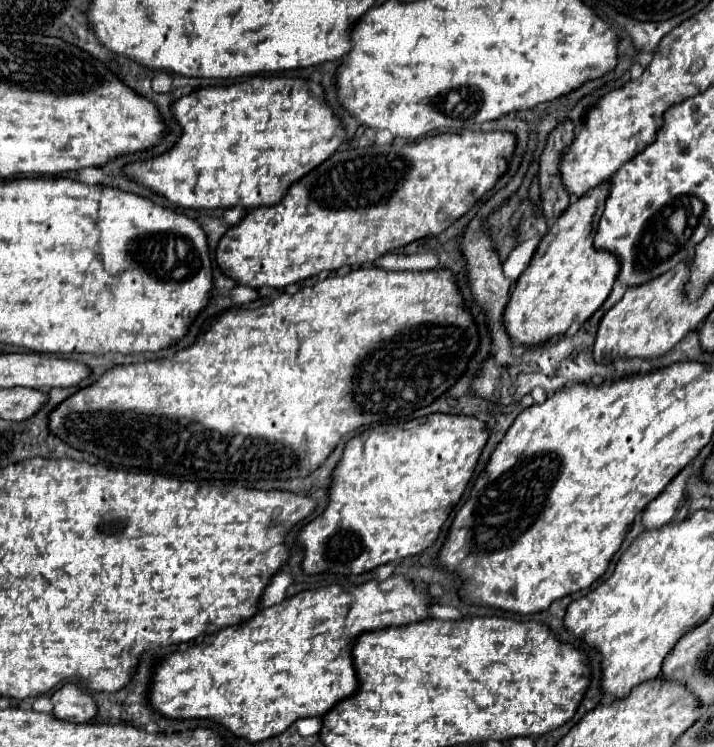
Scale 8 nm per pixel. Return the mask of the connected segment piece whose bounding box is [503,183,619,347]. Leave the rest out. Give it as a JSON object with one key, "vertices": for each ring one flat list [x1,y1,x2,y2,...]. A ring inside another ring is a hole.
{"vertices":[[603,183,579,197,541,239,529,267,517,279,503,313,505,331,513,343,539,347,553,337,561,337,573,323,579,325,581,321,583,325,609,297,619,263,613,253,593,249,595,215,605,203,607,193,609,185]]}

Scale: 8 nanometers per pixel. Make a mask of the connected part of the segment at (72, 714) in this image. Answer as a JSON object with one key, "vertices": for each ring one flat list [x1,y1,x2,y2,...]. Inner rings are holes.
{"vertices":[[73,683,63,685,51,697,53,703,53,717,69,723,87,723,95,717,95,701,83,689]]}

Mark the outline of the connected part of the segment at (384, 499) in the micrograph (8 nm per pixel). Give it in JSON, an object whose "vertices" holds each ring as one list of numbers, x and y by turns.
{"vertices":[[433,413,431,419,419,417,399,425,381,425,351,437,333,469,325,511,297,535,297,543,303,547,303,571,307,575,361,575,379,565,425,551,437,539,451,509,459,503,487,437,487,427,477,417,443,413]]}

